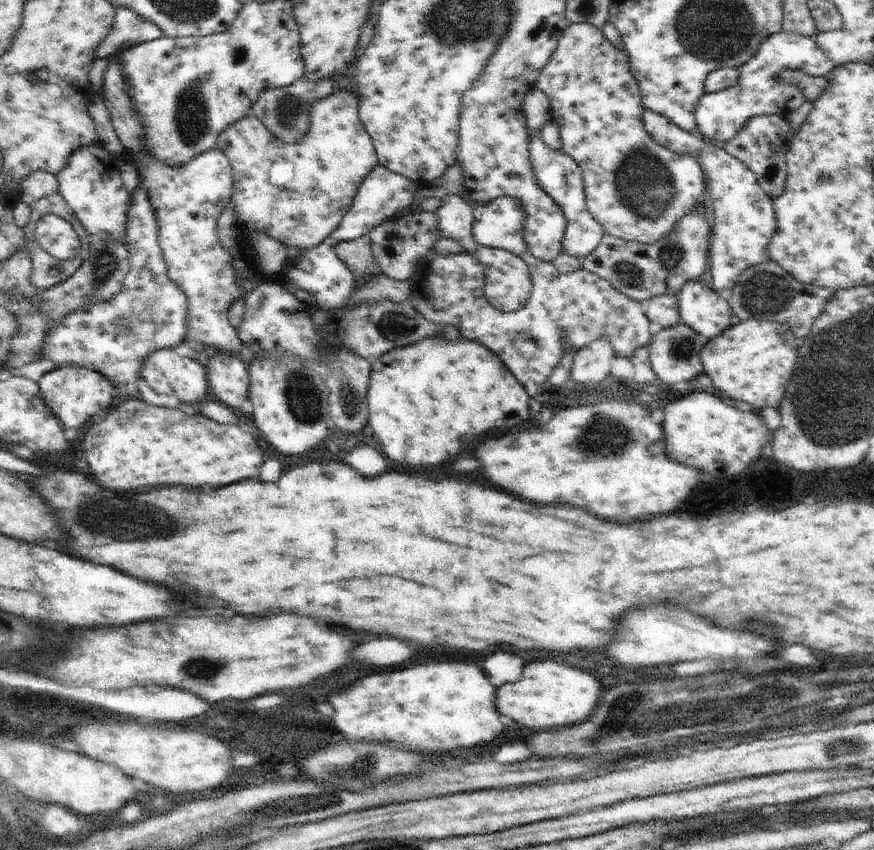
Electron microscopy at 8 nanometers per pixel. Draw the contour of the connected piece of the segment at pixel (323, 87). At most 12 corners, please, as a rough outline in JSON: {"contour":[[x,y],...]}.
{"contour":[[330,79],[270,88],[250,108],[281,142],[308,133],[311,105]]}

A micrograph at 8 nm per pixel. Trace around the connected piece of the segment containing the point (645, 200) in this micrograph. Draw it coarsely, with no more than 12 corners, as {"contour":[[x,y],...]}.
{"contour":[[570,23],[533,89],[605,233],[652,245],[707,199],[655,142],[627,53]]}

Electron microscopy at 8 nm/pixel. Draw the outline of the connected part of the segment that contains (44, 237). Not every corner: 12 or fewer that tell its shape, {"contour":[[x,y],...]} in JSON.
{"contour":[[57,215],[38,217],[34,238],[53,260],[81,250],[74,228]]}

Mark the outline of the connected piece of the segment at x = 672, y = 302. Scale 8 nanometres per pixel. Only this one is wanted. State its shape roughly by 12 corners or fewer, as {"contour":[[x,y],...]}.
{"contour":[[676,295],[645,303],[650,333],[680,322]]}

